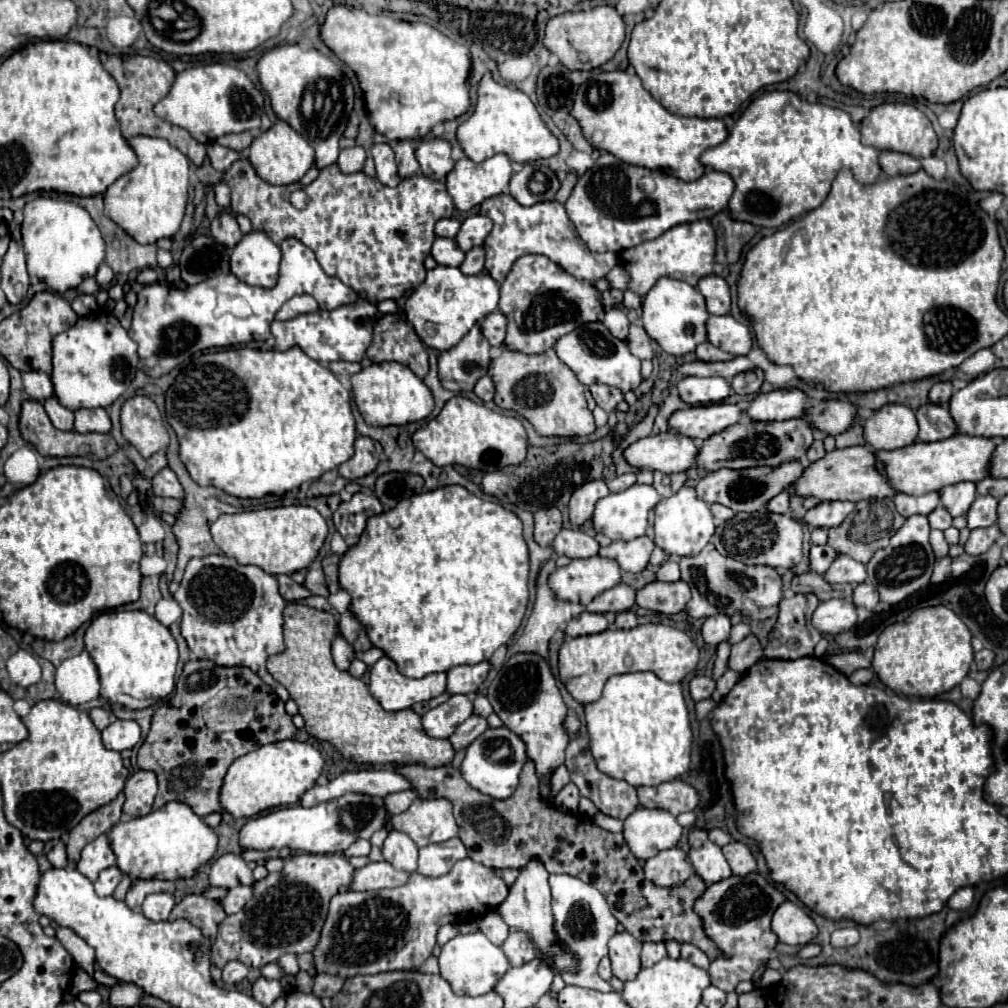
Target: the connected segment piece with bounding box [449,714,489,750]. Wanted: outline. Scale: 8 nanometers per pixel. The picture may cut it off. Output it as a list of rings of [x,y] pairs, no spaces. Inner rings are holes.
[[[473,714],[473,716],[469,716],[463,724],[457,726],[457,730],[449,736],[449,740],[451,740],[451,744],[453,744],[455,750],[461,750],[461,748],[467,748],[467,746],[469,746],[477,736],[481,736],[487,728],[489,728],[487,718]]]

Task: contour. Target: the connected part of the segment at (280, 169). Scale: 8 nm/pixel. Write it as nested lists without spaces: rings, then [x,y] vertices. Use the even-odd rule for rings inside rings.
[[[279,120],[269,130],[259,134],[249,148],[249,162],[257,170],[257,174],[271,182],[271,184],[293,184],[303,178],[303,174],[315,164],[315,150],[309,146],[309,142],[297,134],[287,122]]]

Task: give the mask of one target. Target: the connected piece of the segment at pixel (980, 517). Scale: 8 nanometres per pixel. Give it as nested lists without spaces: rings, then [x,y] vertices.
[[[977,496],[977,500],[971,504],[971,508],[967,512],[967,526],[971,530],[993,526],[997,522],[997,506],[999,506],[997,498]]]

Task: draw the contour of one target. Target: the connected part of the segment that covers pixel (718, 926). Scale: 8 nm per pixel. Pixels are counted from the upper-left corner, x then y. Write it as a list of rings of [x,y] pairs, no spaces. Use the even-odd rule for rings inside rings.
[[[759,872],[747,876],[731,876],[717,884],[711,884],[697,900],[697,914],[705,920],[705,930],[709,938],[727,954],[727,958],[711,962],[713,986],[721,990],[735,990],[743,980],[751,980],[753,972],[761,966],[763,960],[771,956],[771,950],[777,944],[777,934],[771,930],[771,916],[775,908],[785,900],[785,896]]]

